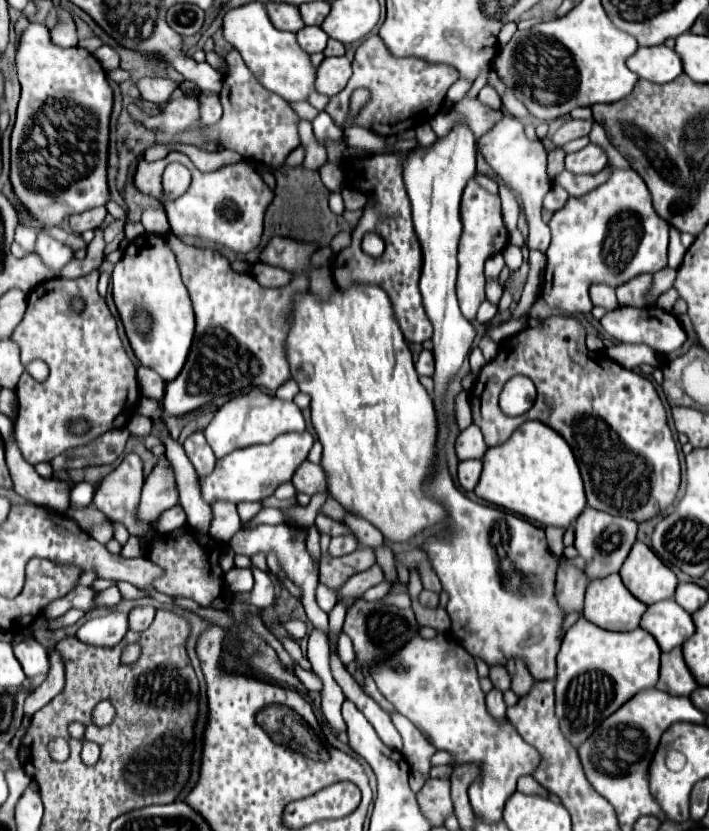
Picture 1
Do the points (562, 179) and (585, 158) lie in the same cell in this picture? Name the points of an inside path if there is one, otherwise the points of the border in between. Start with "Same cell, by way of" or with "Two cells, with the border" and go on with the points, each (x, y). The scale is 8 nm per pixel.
Two cells, with the border (565, 170), (571, 171), (576, 175), (595, 175), (596, 173), (600, 173), (602, 169), (605, 169), (608, 166)

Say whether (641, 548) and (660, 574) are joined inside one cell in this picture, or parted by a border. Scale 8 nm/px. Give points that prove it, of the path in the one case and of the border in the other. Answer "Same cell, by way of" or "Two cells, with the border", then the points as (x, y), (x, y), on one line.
Same cell, by way of (653, 569)

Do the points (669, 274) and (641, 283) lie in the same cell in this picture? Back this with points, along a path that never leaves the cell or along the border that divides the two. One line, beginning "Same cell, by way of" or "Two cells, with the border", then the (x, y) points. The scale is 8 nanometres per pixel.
Two cells, with the border (646, 305), (645, 296), (647, 295), (647, 292), (651, 290), (651, 286), (653, 283), (652, 274)

